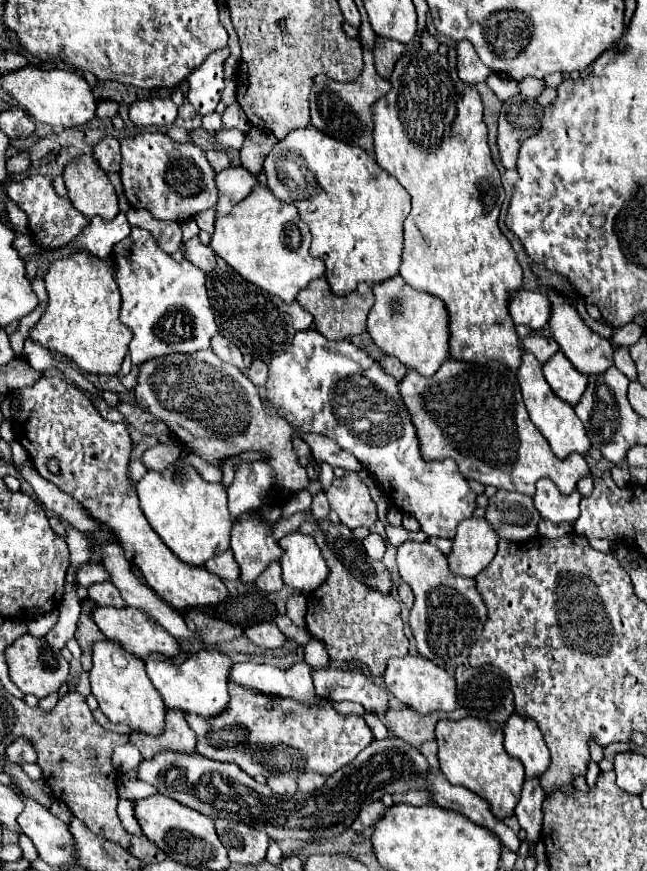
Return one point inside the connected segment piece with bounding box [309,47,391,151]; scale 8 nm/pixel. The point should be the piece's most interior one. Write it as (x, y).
(343, 110)

